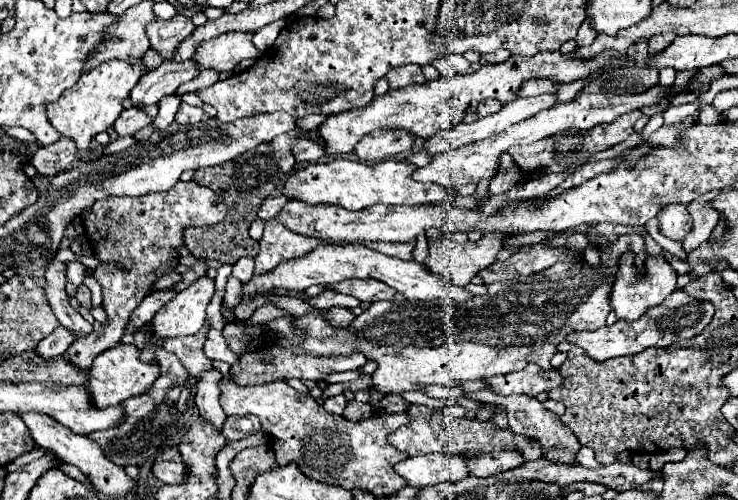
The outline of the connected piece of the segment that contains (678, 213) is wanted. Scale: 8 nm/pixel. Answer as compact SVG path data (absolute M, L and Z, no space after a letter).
M670 204L668 208L662 208L658 214L658 222L660 232L676 242L682 242L692 230L692 218L686 208L680 208L680 204Z

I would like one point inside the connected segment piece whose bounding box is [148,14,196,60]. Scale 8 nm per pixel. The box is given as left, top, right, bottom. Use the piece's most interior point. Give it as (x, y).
(164, 36)

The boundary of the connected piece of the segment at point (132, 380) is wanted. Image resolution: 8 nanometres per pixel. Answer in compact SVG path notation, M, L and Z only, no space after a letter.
M116 344L114 348L108 348L108 352L102 352L96 356L92 368L90 368L90 382L86 384L92 402L98 408L116 406L132 396L140 396L152 386L152 382L160 376L160 368L156 362L144 362L140 360L140 350L132 344Z

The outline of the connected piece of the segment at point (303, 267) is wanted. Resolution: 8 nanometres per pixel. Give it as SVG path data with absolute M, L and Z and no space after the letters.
M320 244L320 248L312 250L312 254L304 256L302 260L294 260L288 264L280 264L280 268L274 268L266 276L254 276L250 284L244 284L242 296L250 296L258 290L268 288L288 288L288 290L306 290L312 284L330 286L348 278L374 278L380 280L398 292L404 294L408 300L454 300L454 302L468 302L474 298L472 292L468 292L464 286L452 286L446 278L438 276L436 272L428 270L424 264L416 260L400 260L394 256L386 256L380 252L374 252L362 244Z

